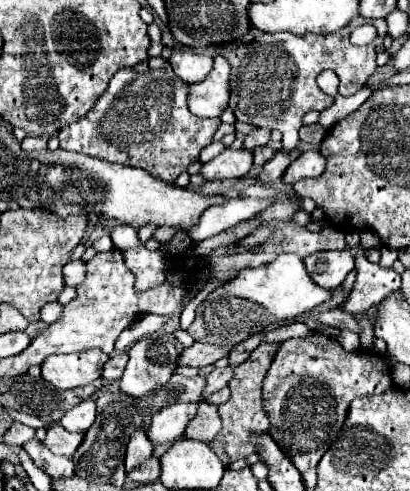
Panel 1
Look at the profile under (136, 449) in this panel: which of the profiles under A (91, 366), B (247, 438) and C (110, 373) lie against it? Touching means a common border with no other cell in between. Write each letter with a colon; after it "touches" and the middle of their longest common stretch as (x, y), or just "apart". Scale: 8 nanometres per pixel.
A: apart
B: apart
C: apart

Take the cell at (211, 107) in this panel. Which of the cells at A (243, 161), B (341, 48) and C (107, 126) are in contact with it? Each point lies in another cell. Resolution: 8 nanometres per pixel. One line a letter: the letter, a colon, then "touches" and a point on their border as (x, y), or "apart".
A: apart
B: touches (229, 78)
C: touches (193, 112)

